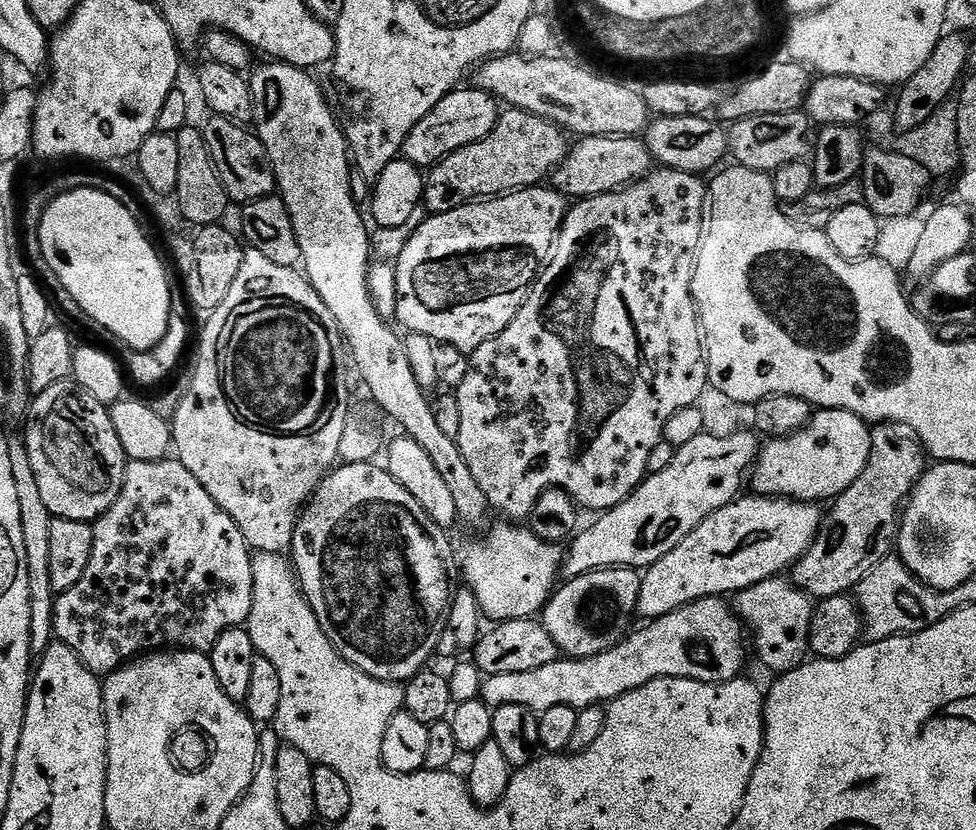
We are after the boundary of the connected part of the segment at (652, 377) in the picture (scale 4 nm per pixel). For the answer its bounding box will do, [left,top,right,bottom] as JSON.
[456,167,709,522]

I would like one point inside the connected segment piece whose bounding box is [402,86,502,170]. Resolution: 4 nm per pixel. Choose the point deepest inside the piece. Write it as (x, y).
(465, 116)

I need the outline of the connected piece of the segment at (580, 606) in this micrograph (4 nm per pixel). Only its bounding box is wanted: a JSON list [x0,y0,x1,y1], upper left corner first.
[542,568,641,660]

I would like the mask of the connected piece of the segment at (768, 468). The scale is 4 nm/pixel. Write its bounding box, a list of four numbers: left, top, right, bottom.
[750,408,872,502]

